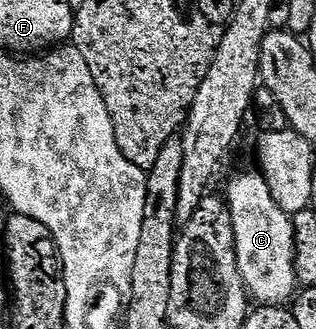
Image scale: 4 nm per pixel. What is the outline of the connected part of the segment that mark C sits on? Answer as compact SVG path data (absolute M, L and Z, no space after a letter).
M258 172L232 179L224 193L224 201L232 212L236 260L247 295L263 306L286 306L299 289L294 267L293 217L280 208L265 178Z

